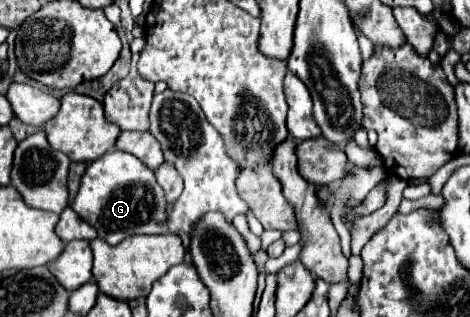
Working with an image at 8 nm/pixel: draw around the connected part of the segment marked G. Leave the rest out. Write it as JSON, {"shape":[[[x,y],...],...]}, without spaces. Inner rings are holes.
{"shape":[[[110,151],[90,163],[82,175],[78,195],[72,203],[72,209],[98,231],[98,237],[108,245],[118,245],[122,239],[146,233],[158,235],[168,233],[166,227],[166,207],[164,193],[156,183],[154,171],[144,167],[140,159],[124,151]]]}

